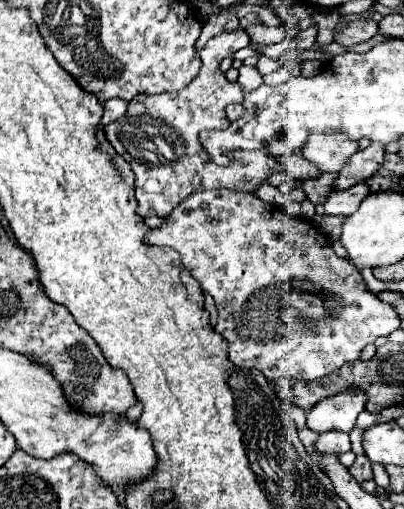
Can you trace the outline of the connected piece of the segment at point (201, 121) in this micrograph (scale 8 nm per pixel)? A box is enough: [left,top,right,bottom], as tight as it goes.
[106,28,280,218]

